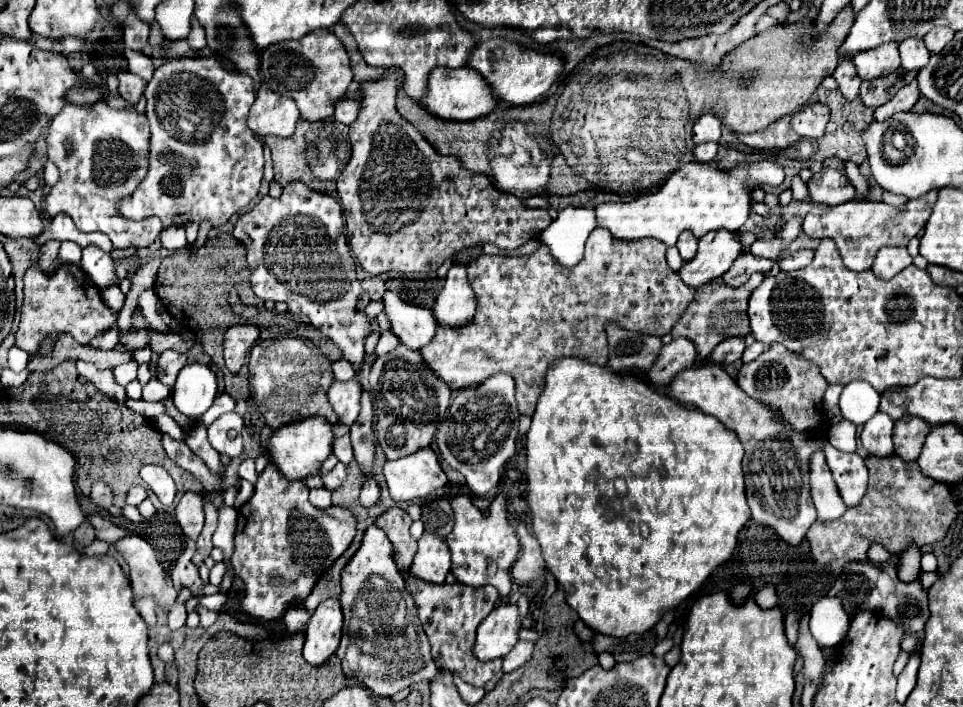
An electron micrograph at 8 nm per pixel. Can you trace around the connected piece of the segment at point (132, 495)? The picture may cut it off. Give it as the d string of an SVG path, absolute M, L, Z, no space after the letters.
M136 485L130 488L128 491L128 497L126 497L126 503L128 505L134 505L134 507L138 507L144 499L146 499L148 495L146 495L146 489L144 487L140 487L140 485Z

